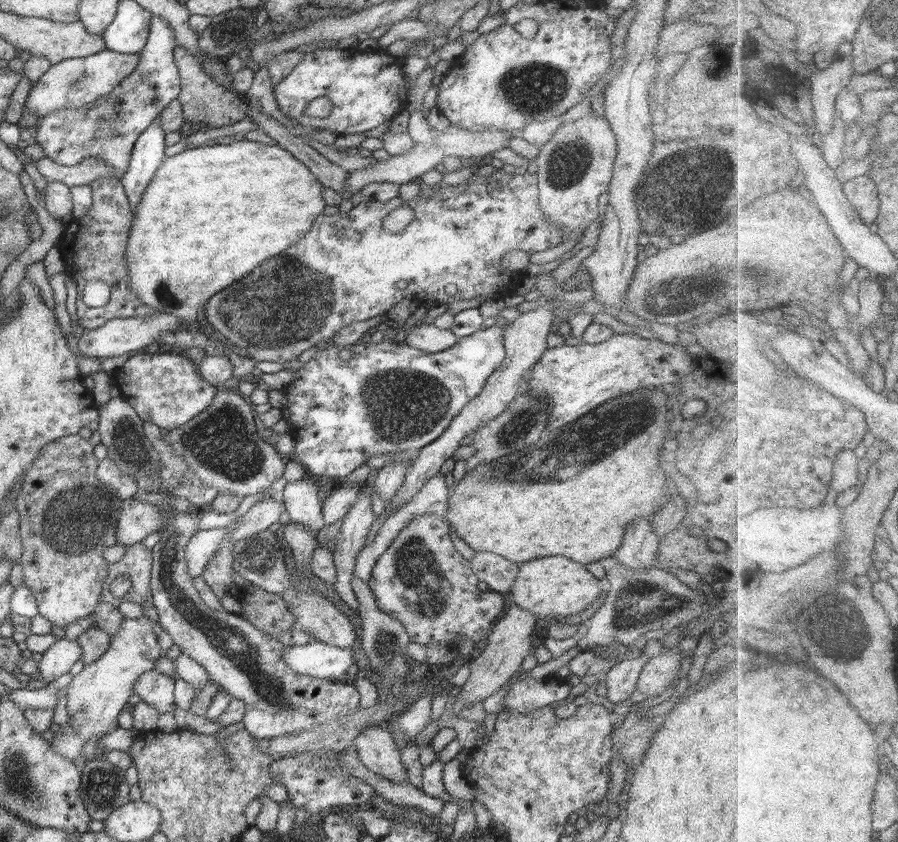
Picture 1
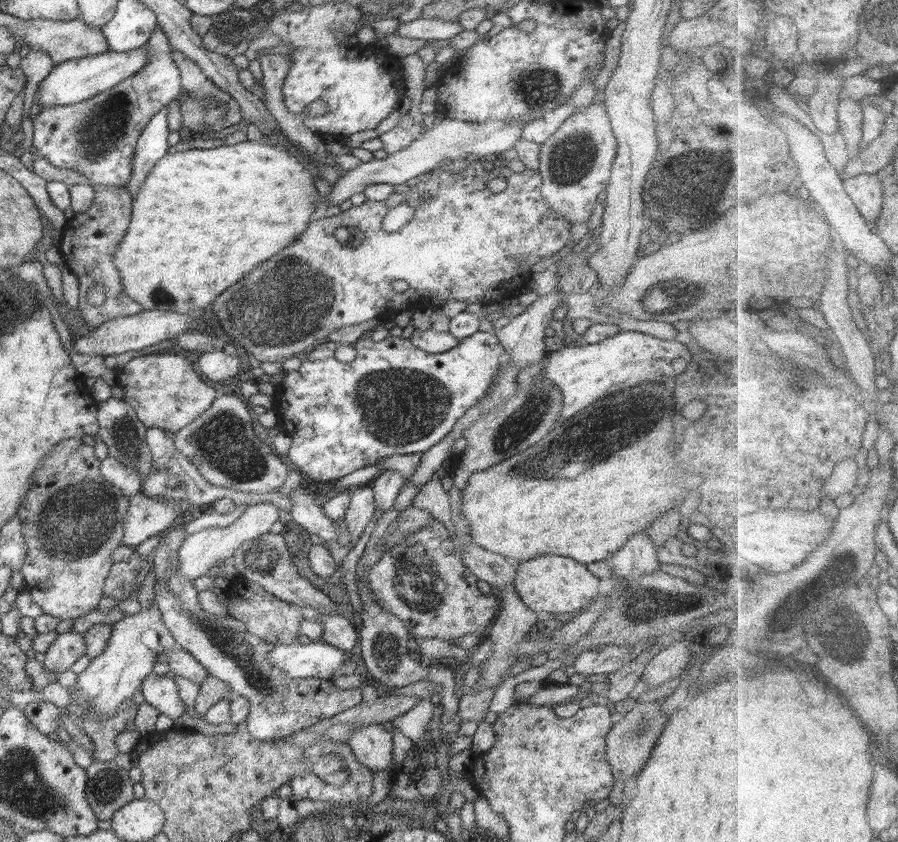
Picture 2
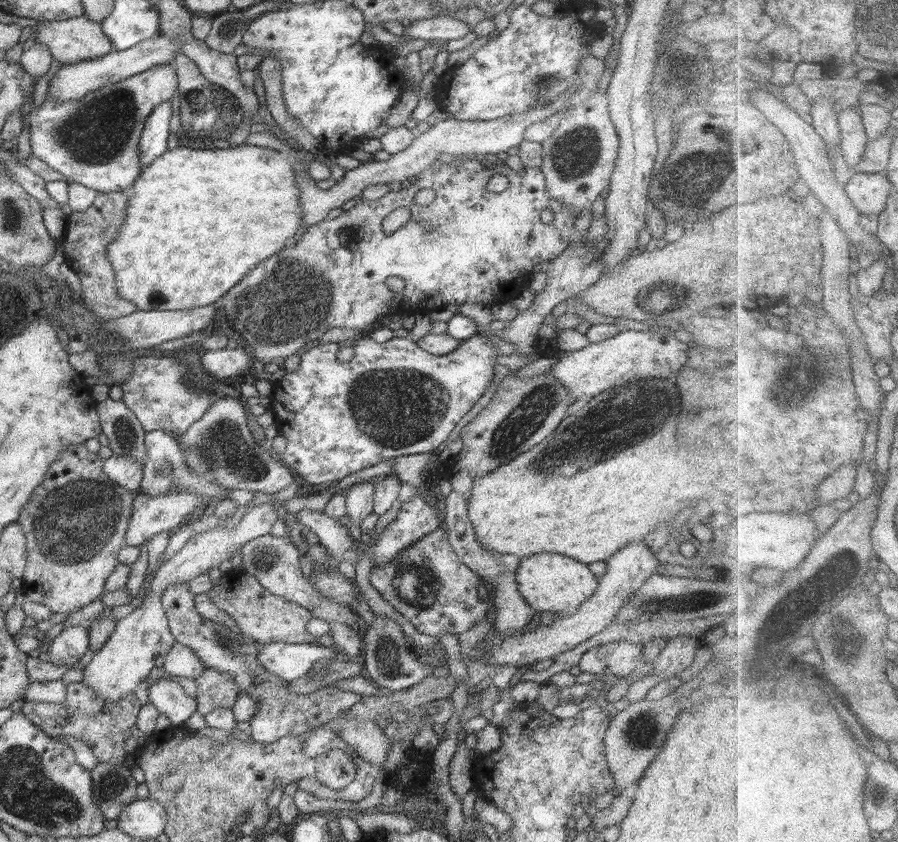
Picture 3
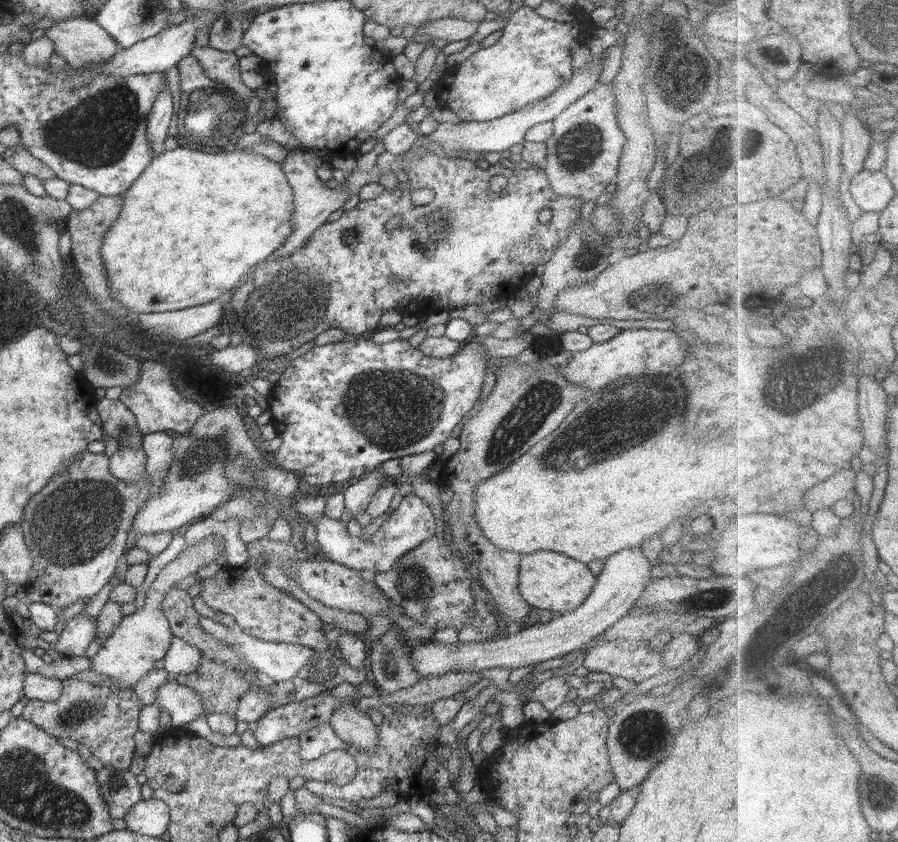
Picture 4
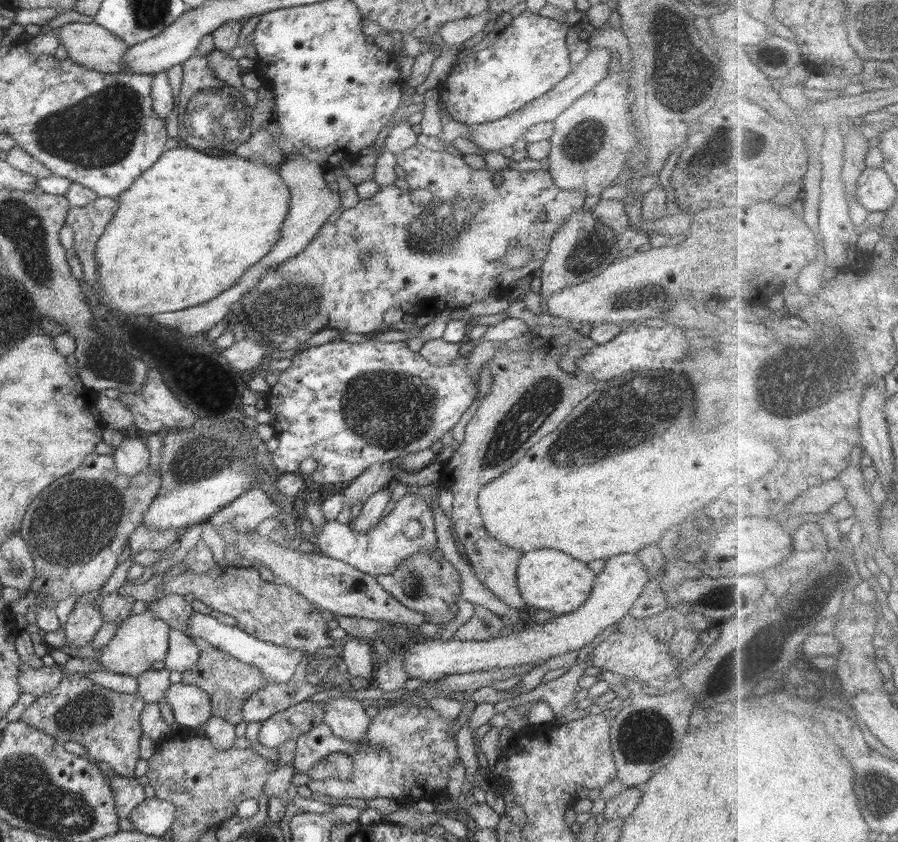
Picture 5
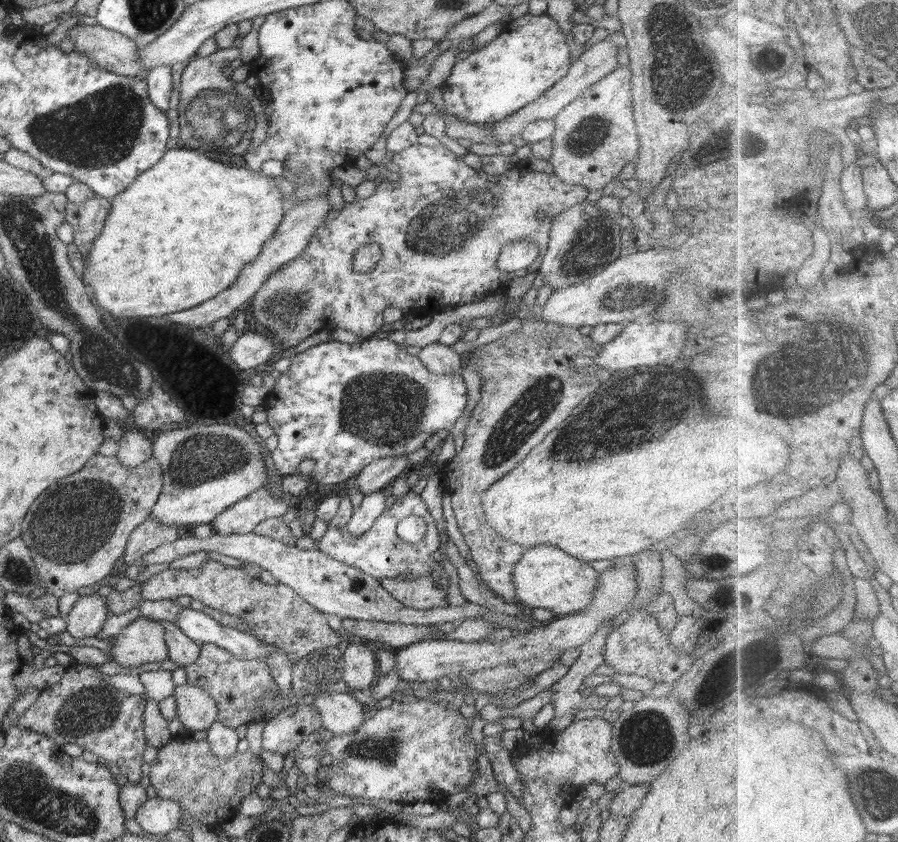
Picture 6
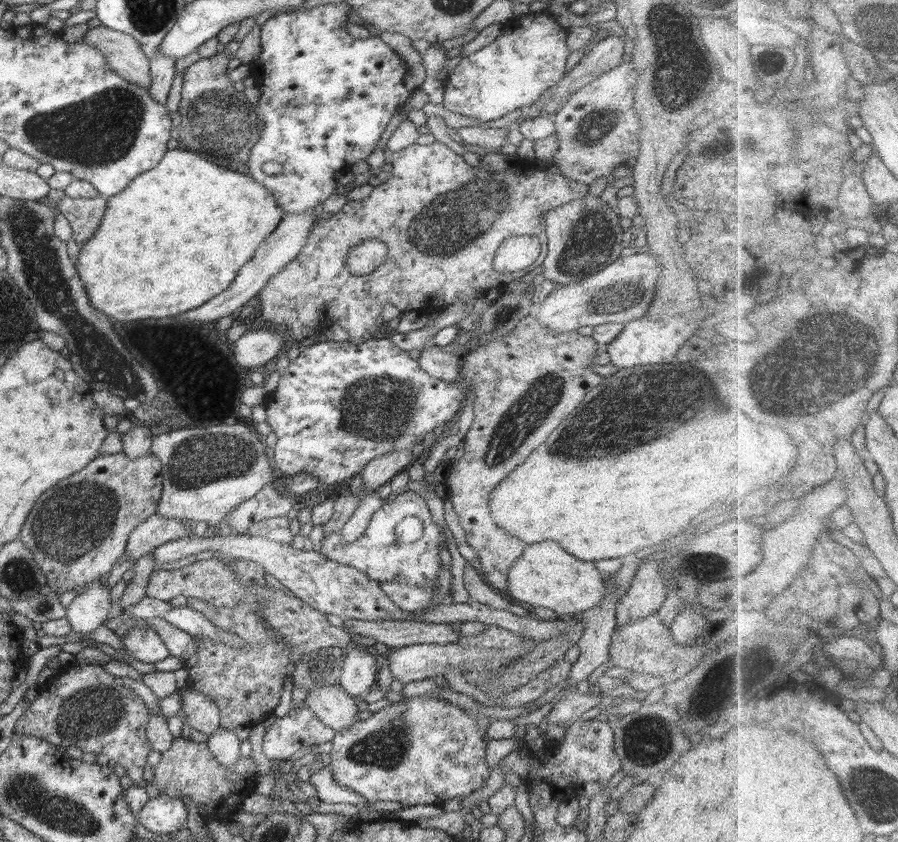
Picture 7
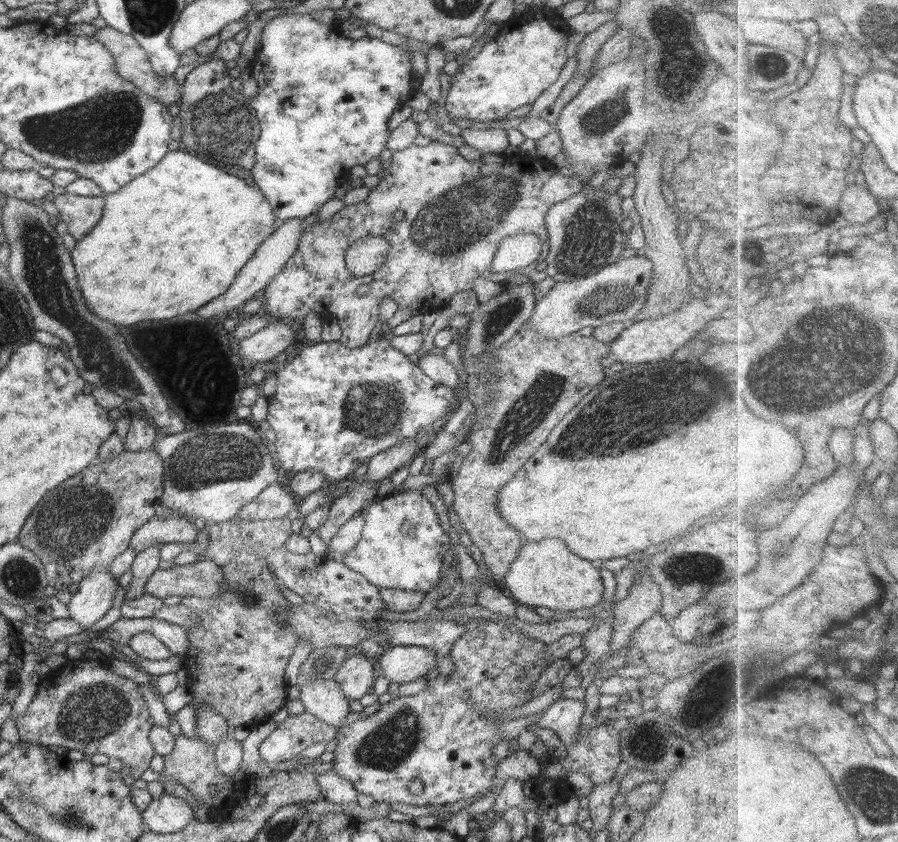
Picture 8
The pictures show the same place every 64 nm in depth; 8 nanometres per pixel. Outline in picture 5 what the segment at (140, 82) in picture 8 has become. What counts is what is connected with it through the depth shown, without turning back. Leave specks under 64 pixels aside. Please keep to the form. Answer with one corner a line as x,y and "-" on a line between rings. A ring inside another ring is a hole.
95,21
64,24
58,28
58,39
60,39
60,45
67,48
68,57
74,59
80,66
103,73
128,73
128,69
124,69
126,66
124,54
130,50
131,46
126,45
122,38
96,24

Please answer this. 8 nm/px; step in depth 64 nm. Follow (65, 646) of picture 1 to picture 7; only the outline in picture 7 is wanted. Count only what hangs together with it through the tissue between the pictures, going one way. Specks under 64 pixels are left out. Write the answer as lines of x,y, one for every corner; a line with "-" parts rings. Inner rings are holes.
107,576
100,578
99,580
94,580
89,582
83,588
84,591
72,600
72,603
68,606
66,612
66,619
70,621
72,625
72,630
74,632
80,632
82,634
88,634
92,630
96,630
100,624
108,620
110,617
111,596
110,589
108,589

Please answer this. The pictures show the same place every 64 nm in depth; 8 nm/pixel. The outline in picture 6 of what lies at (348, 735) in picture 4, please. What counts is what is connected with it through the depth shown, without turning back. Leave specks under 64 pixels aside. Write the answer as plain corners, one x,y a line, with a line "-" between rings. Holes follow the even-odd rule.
316,692
312,706
320,712
323,728
334,735
354,733
366,721
359,698
346,692

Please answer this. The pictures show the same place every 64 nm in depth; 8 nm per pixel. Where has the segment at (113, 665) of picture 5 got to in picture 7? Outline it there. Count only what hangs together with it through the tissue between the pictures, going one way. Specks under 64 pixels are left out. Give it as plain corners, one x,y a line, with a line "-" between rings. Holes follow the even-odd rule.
146,624
132,626
125,637
120,636
120,640
124,654
129,653
142,662
155,663
169,656
169,650
162,642
162,638

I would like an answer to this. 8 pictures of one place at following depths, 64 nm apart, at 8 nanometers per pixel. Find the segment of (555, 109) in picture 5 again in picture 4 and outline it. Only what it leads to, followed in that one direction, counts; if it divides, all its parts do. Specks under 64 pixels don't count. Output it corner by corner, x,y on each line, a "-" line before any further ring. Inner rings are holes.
605,52
602,55
592,57
592,60
586,63
582,69
575,69
570,81
558,87
553,93
550,93
550,96
542,100
536,100
532,104
527,104
527,106
524,106
517,112
488,122
441,122
432,134
419,134
414,147
422,147
428,151
433,151
431,148
432,142
432,144
437,143
441,145
443,150
459,149
460,152
477,152
479,154
483,152
501,153
504,150
509,150
514,144
525,140
525,132
530,127
542,124
543,122
553,121
564,110
567,110
573,102
576,102
582,95
585,95
595,86
598,86
598,80
600,80
600,74
602,74
602,60
604,58
606,58

